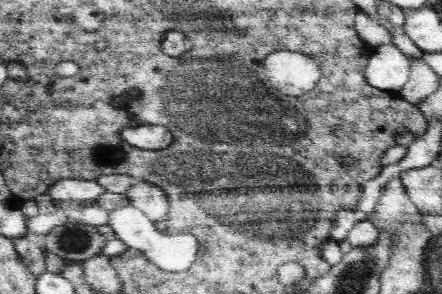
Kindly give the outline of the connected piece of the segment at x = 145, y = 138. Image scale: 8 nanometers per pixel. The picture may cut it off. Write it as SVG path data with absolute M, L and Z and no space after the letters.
M135 125L123 127L119 138L139 149L159 150L172 144L172 134L161 125Z

